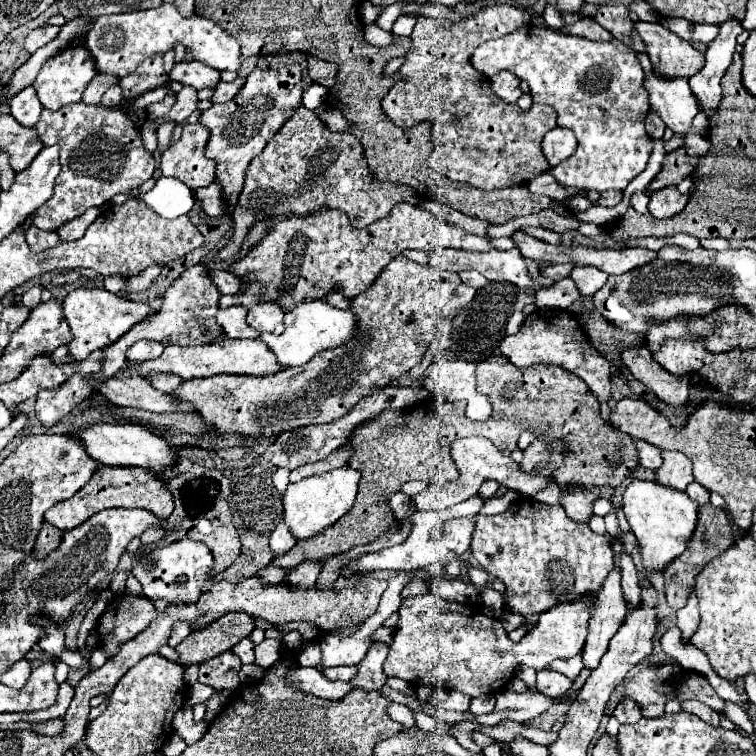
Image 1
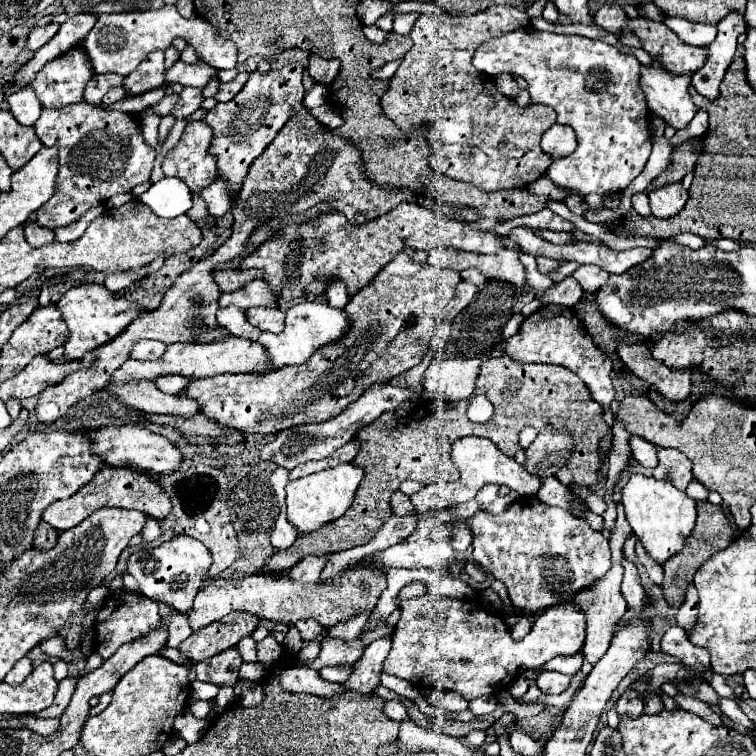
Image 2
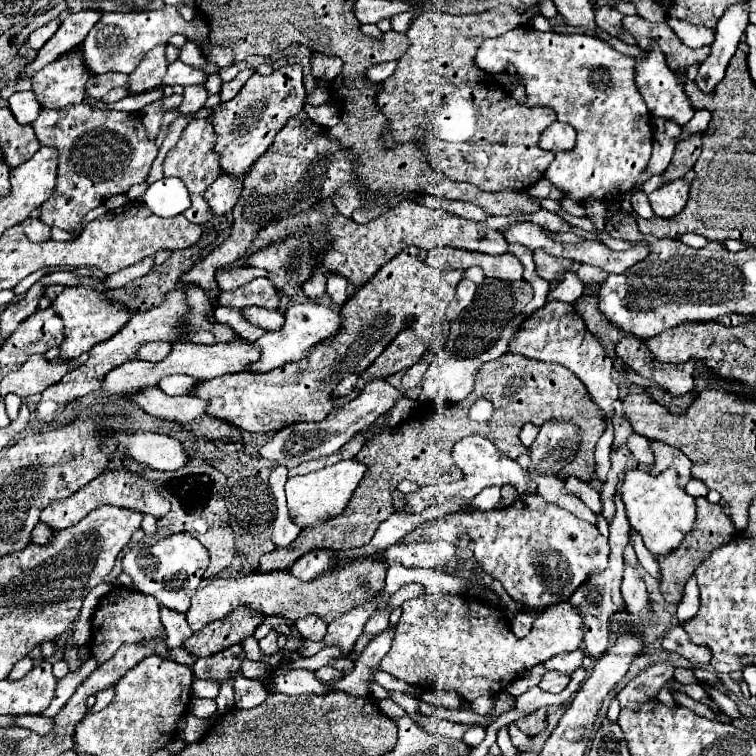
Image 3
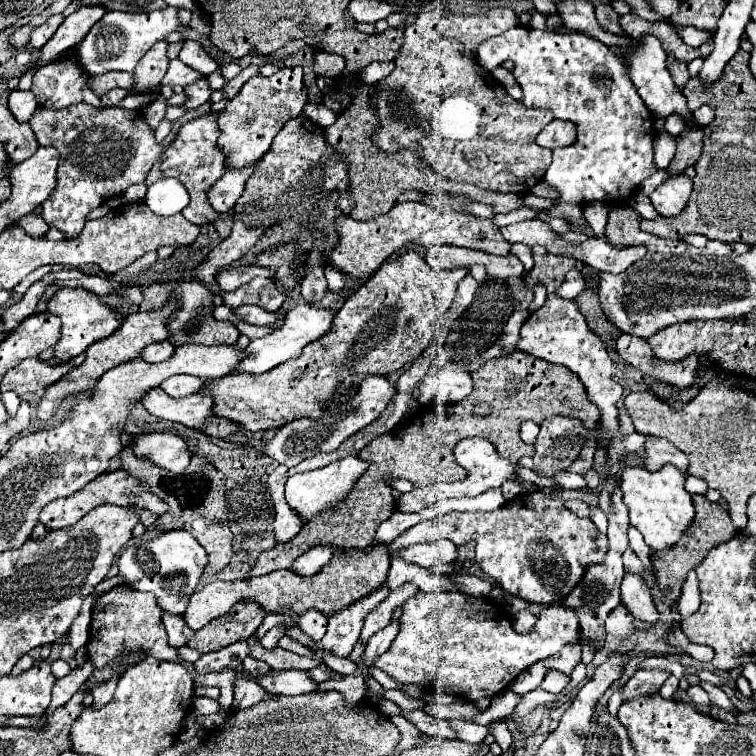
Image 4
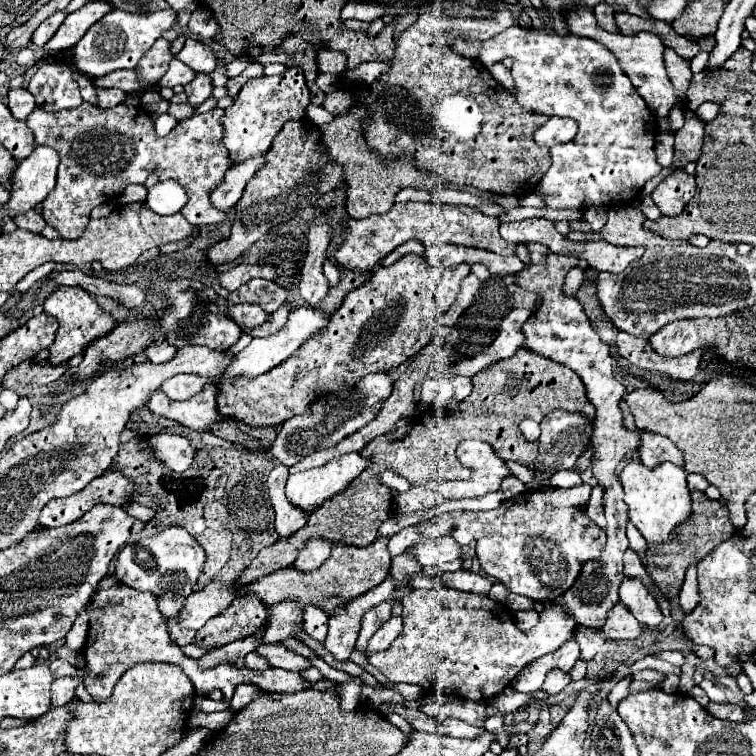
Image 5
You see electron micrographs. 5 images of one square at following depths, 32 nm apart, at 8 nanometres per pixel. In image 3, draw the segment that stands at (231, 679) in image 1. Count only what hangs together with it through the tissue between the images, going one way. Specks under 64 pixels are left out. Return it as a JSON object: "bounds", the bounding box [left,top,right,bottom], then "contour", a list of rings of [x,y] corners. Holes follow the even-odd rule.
{"bounds":[192,644,246,678],"contour":[[[234,644],[234,646],[228,646],[220,652],[212,654],[212,656],[198,658],[192,668],[194,668],[194,674],[198,678],[204,678],[204,676],[236,676],[240,662],[242,662],[236,658],[244,658],[244,656],[246,656],[244,646]]]}

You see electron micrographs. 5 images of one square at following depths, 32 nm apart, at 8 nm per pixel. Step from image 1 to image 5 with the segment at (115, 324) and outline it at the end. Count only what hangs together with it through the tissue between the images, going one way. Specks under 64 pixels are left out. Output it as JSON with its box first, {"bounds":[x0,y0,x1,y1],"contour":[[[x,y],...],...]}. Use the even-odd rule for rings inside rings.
{"bounds":[42,286,114,366],"contour":[[[58,286],[50,296],[46,296],[42,306],[44,306],[44,312],[54,316],[60,324],[56,338],[54,338],[52,346],[48,348],[50,356],[46,362],[52,366],[68,362],[72,356],[80,354],[86,348],[86,344],[90,344],[94,338],[100,338],[114,328],[114,320],[110,318],[110,314],[106,314],[98,306],[98,302],[80,286]]]}

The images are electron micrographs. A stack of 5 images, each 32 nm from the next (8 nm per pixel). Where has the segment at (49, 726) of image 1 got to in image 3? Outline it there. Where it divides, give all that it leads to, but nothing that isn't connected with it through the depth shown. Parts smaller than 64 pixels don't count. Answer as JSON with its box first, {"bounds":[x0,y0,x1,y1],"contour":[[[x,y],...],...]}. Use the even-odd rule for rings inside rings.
{"bounds":[14,716,52,734],"contour":[[[18,716],[14,718],[14,724],[36,730],[40,734],[52,730],[52,718],[46,718],[46,716]]]}

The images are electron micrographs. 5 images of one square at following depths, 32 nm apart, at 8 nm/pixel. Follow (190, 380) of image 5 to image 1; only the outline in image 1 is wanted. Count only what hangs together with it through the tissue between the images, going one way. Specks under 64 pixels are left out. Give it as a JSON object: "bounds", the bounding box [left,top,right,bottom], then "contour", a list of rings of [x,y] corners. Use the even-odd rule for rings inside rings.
{"bounds":[148,374,184,394],"contour":[[[160,374],[160,376],[150,376],[148,380],[152,380],[152,386],[158,388],[160,392],[166,392],[166,394],[172,394],[180,388],[180,384],[184,382],[180,376],[176,374]]]}

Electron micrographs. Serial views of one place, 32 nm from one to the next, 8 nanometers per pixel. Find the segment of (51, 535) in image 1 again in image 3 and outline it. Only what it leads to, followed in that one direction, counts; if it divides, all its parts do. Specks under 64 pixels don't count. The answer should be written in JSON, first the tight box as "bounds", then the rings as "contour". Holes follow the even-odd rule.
{"bounds":[32,522,52,544],"contour":[[[38,522],[36,528],[32,530],[32,542],[38,542],[38,544],[46,544],[48,538],[50,538],[52,530],[44,524],[44,522]]]}

